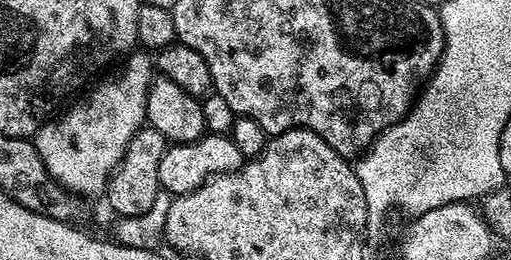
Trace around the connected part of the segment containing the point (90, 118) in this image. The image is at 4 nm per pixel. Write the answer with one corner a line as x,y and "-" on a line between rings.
133,51
123,58
122,64
115,70
113,77
105,76
100,86
89,97
81,99
77,105
72,105
57,121
45,120
40,130
34,135
34,144
46,171
58,184
63,185
70,193
81,198
96,197
105,192
112,173
118,167
130,139
139,129
145,128
146,99
154,80
154,61
147,52

